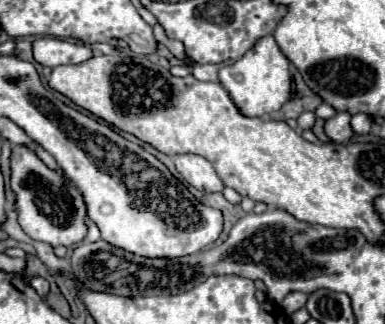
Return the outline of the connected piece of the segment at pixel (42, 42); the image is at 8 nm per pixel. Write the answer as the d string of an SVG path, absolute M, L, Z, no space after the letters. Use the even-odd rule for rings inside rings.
M39 37L33 41L33 57L43 67L83 63L93 57L93 51L83 43L73 43L57 37Z

